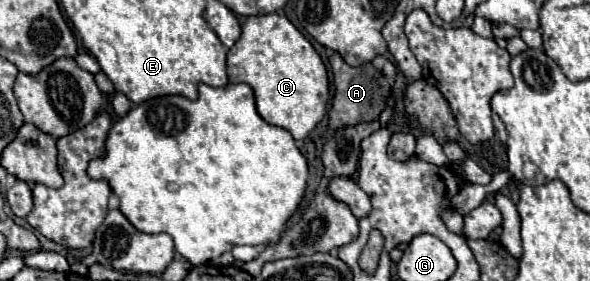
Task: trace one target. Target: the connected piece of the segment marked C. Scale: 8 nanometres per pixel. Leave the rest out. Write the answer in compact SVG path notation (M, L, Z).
M248 16L226 62L228 80L248 84L256 94L258 114L268 124L288 130L294 140L304 140L324 118L330 98L326 66L308 38L286 16Z

